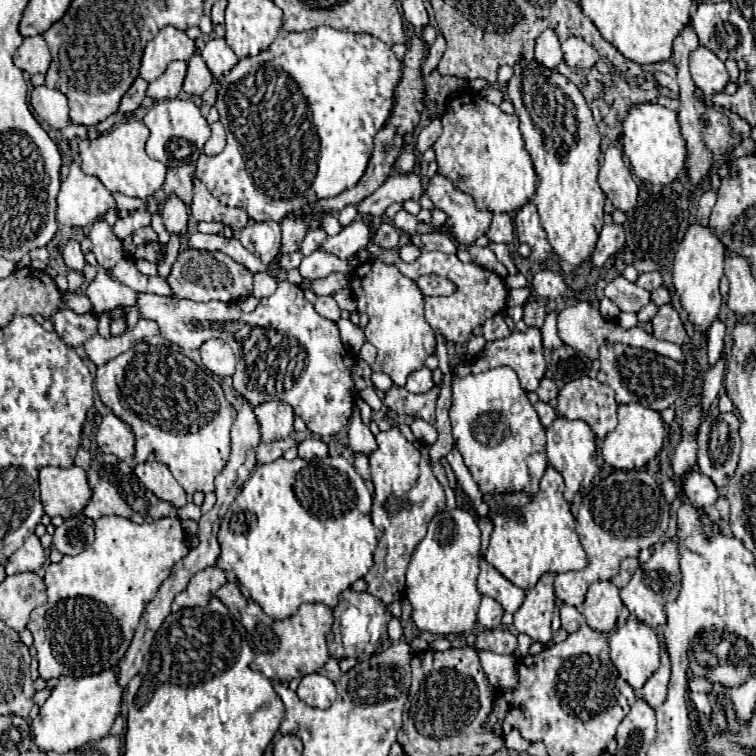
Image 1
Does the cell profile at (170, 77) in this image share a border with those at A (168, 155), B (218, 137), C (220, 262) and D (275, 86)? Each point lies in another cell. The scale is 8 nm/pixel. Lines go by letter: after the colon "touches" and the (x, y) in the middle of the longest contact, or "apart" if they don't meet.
A: touches (166, 98)
B: apart
C: apart
D: apart

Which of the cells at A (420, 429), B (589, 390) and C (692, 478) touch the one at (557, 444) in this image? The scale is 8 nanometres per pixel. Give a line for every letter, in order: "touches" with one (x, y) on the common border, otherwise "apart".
A: apart
B: touches (584, 421)
C: apart

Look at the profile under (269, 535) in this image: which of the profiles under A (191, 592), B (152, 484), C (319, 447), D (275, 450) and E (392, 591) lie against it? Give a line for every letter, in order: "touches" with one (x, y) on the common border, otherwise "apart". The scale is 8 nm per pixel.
A: touches (220, 568)
B: apart
C: touches (312, 459)
D: touches (269, 462)
E: touches (378, 537)

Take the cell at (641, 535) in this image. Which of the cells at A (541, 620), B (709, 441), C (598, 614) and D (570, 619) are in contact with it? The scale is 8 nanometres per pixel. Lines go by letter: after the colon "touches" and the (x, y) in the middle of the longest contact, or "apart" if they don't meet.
A: touches (553, 587)
B: apart
C: touches (588, 588)
D: touches (570, 604)

